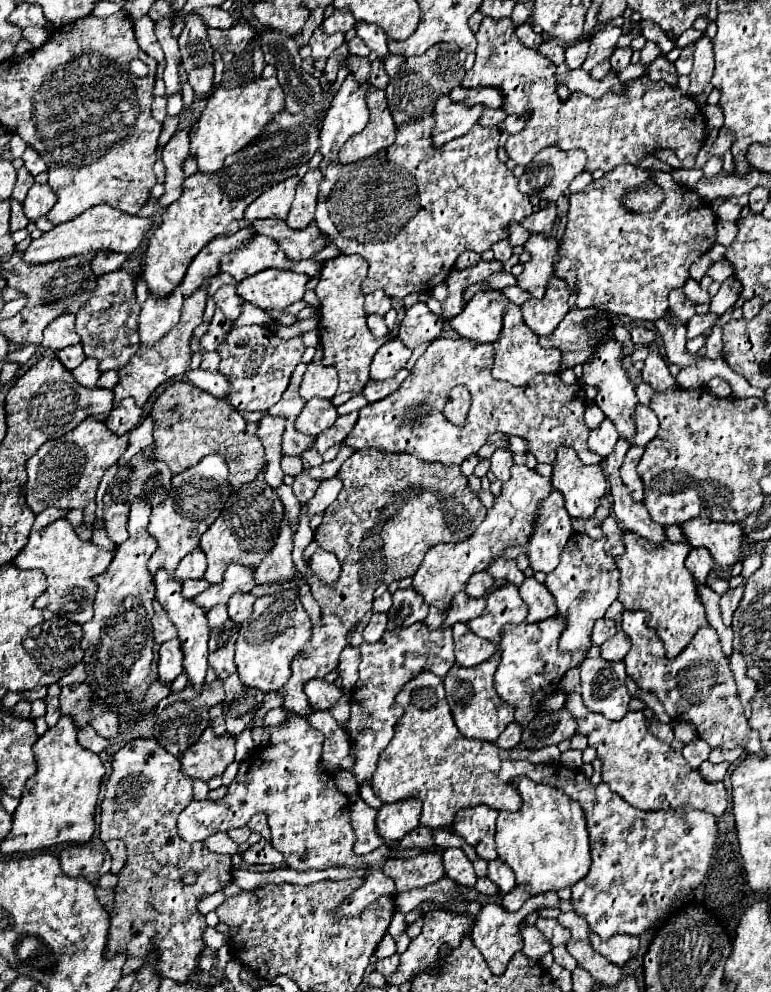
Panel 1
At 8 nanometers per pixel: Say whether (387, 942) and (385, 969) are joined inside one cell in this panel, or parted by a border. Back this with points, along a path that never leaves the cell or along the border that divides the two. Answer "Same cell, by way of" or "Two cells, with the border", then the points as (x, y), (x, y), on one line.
Two cells, with the border (378, 959), (386, 958), (392, 956), (394, 953), (397, 953)

